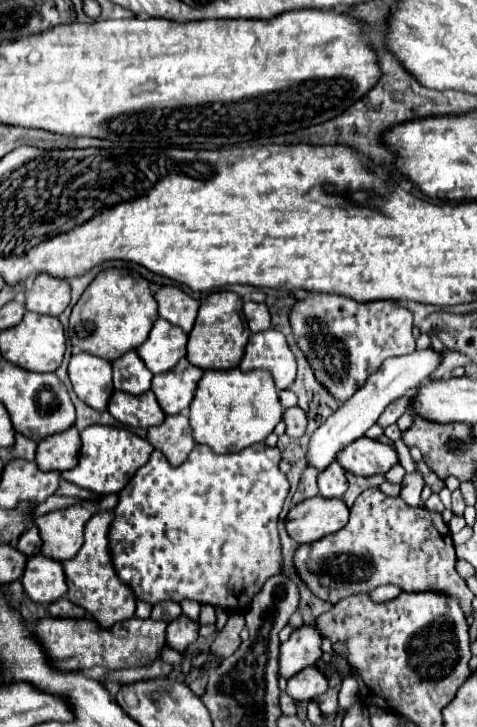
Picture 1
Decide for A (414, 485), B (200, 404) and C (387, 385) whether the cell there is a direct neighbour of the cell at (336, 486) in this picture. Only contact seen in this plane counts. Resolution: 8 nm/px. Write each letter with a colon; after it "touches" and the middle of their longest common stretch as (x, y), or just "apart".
A: apart
B: apart
C: touches (328, 465)

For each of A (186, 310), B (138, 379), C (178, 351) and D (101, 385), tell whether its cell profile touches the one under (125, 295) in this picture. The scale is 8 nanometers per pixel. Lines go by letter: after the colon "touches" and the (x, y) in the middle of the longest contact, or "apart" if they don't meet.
A: touches (157, 305)
B: touches (123, 354)
C: touches (148, 335)
D: touches (95, 355)

